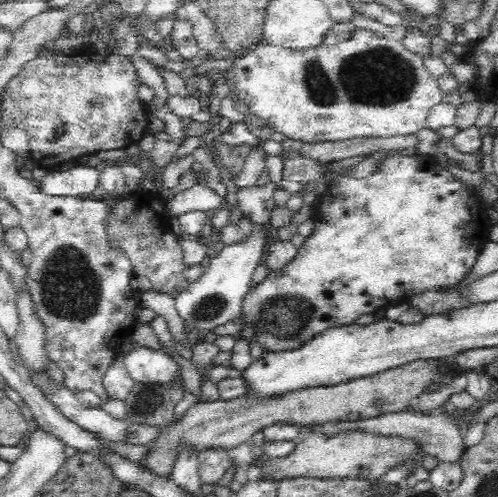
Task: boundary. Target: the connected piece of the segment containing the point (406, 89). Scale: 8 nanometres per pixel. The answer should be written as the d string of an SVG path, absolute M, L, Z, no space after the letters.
M356 28L352 38L346 42L332 46L322 44L305 51L256 44L235 60L231 71L231 82L238 98L254 116L265 120L274 131L285 134L291 145L414 135L426 127L430 109L444 96L439 89L438 78L427 71L423 57L408 51L402 42L382 40L361 28Z

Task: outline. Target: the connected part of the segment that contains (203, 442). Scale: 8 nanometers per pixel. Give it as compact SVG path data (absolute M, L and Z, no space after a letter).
M440 359L437 360L416 360L402 367L392 368L385 372L378 372L371 376L350 380L334 386L324 386L316 388L302 388L294 392L284 392L277 395L270 395L263 398L262 395L239 394L233 400L222 400L216 402L197 402L182 416L174 426L163 428L162 434L148 445L148 453L139 462L146 467L150 467L159 476L170 477L172 463L175 452L180 443L188 441L192 443L198 452L207 448L219 448L222 450L232 450L250 438L257 438L259 432L264 427L276 424L296 425L299 427L316 426L316 424L326 424L326 422L356 422L358 420L368 420L381 416L382 414L398 413L412 406L416 399L432 388L436 388L433 379L441 371Z

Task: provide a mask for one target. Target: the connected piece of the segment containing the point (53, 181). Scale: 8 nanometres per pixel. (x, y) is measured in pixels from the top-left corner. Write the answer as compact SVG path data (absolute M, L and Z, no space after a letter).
M81 164L66 171L48 172L38 184L38 188L48 196L75 196L98 194L101 171L96 167Z

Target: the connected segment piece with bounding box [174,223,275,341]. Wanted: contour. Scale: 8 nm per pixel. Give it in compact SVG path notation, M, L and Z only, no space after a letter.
M269 223L252 225L250 232L238 242L224 246L213 254L210 265L203 269L198 280L189 283L186 289L174 299L176 310L183 320L184 328L188 329L187 337L195 340L207 330L212 332L215 326L220 326L234 318L242 311L243 300L252 286L252 276L258 264L266 257L266 252L275 236L275 231Z

